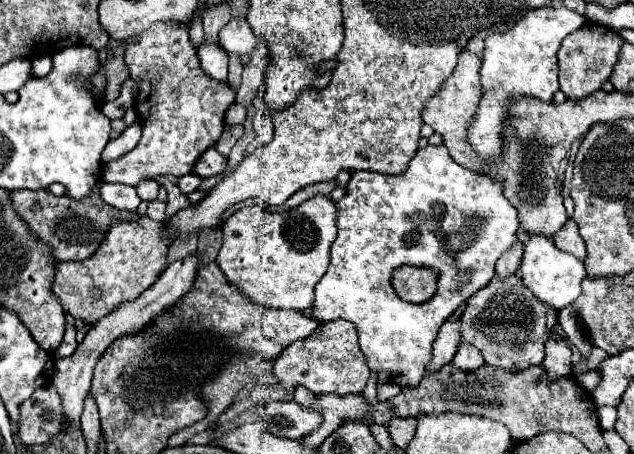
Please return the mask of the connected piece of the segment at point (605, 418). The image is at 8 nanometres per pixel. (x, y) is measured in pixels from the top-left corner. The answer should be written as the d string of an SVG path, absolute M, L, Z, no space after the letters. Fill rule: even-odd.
M603 407L597 411L599 413L599 425L603 431L609 431L615 427L615 421L617 421L617 409L611 409L611 407Z

